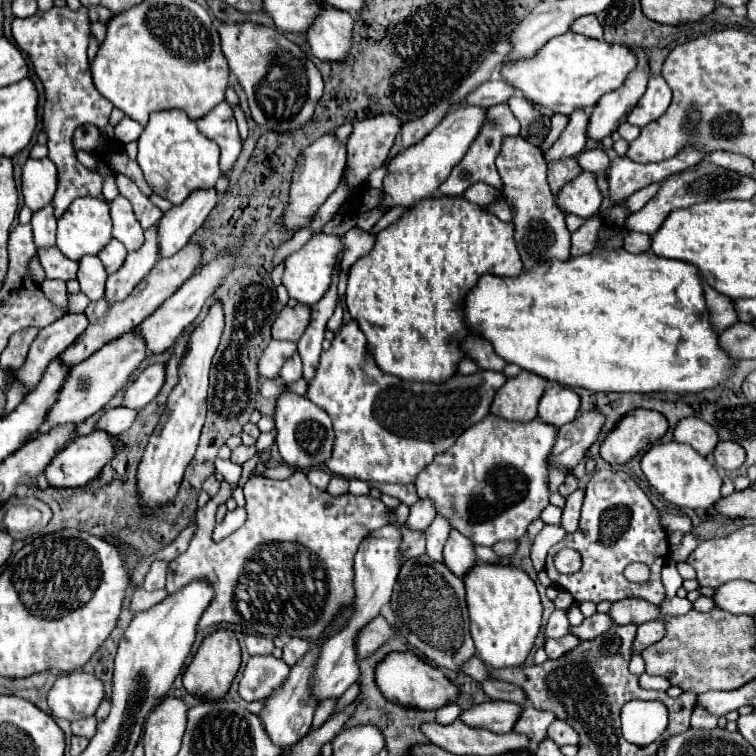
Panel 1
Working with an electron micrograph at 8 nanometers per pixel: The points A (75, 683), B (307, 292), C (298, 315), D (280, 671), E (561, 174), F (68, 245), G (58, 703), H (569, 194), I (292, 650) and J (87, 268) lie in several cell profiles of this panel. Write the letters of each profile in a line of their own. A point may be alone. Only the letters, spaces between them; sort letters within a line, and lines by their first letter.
A G
B
C
D
E
F
H
I
J

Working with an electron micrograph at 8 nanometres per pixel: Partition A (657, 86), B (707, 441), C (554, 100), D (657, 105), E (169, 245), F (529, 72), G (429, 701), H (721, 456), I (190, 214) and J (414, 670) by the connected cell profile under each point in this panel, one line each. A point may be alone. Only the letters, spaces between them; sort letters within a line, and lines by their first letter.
A D
B
C F
E I
G J
H

